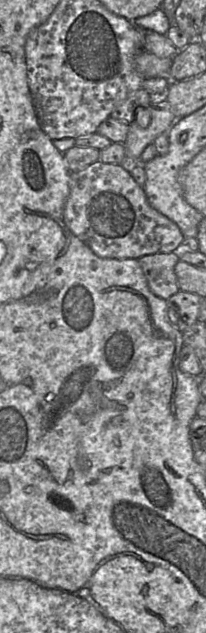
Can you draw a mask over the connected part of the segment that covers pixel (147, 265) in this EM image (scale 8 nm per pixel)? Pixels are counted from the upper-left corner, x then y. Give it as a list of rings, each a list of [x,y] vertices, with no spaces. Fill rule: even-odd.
[[[176,252],[148,254],[138,261],[150,290],[156,296],[167,300],[180,290],[175,273],[179,261]]]

